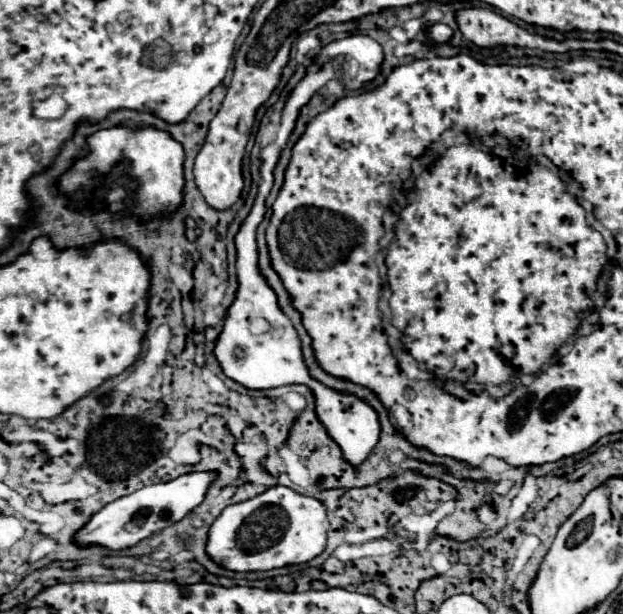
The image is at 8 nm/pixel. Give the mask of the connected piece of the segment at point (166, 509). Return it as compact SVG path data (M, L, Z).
M193 471L193 473L179 475L177 479L167 481L167 483L143 487L131 495L125 495L125 497L105 505L75 535L75 541L79 545L103 545L103 547L109 547L113 551L133 547L141 539L181 521L187 513L191 513L205 499L205 493L215 479L217 479L215 471Z

